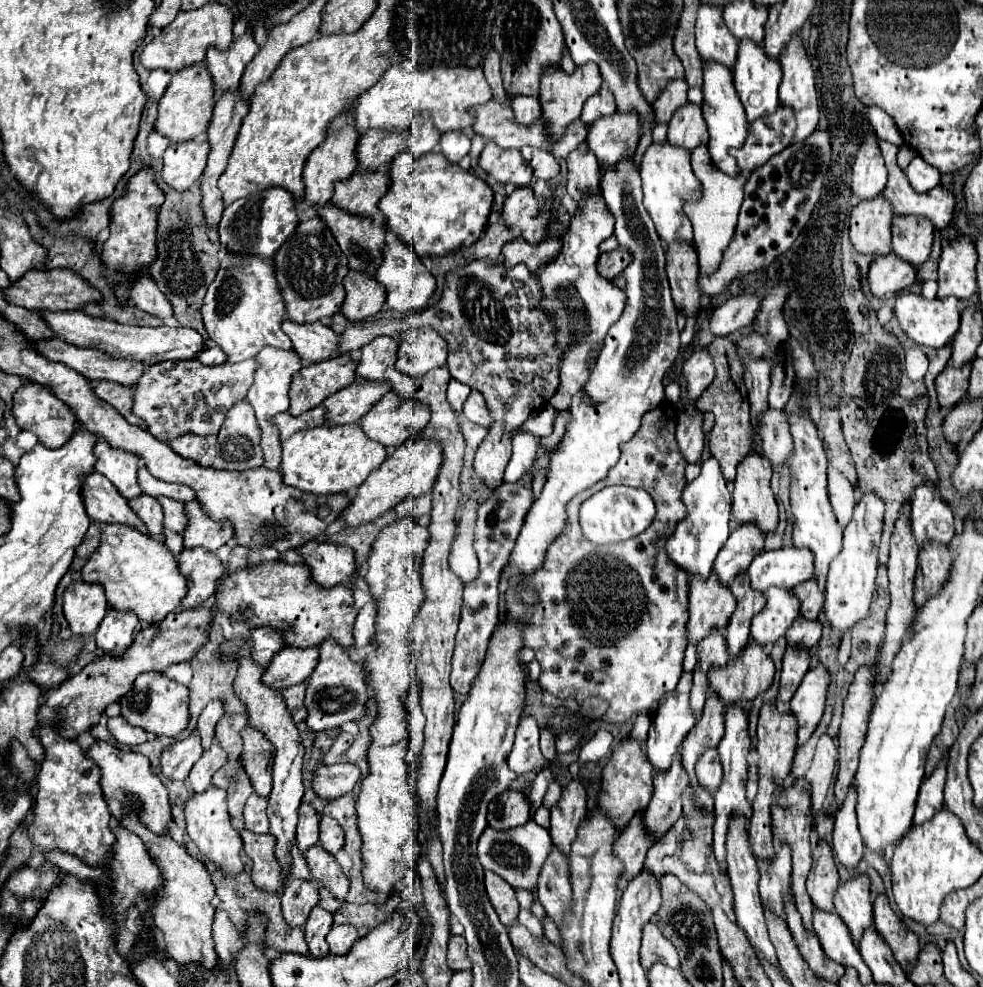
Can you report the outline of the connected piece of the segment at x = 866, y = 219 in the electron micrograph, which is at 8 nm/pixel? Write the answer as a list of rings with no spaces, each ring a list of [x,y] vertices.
[[[882,195],[878,199],[860,201],[850,215],[850,239],[852,239],[852,245],[856,247],[856,251],[870,253],[874,257],[888,255],[890,253],[890,223],[892,223],[892,217],[894,217],[894,211],[890,211],[890,205],[886,203],[886,199],[882,199]]]

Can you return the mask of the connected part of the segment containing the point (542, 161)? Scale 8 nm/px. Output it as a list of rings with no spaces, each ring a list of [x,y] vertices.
[[[524,147],[522,155],[534,167],[534,179],[556,179],[558,177],[560,165],[552,153],[536,149],[536,147]]]

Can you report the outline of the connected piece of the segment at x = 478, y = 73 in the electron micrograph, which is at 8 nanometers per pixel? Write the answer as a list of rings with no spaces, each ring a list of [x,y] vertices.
[[[402,61],[398,65],[392,65],[390,69],[386,69],[386,73],[380,77],[380,81],[370,87],[366,93],[360,95],[358,105],[356,105],[356,131],[364,133],[366,129],[384,129],[384,131],[392,131],[392,129],[408,129],[412,115],[418,111],[430,111],[434,125],[438,131],[450,131],[450,129],[468,129],[474,123],[474,115],[470,113],[472,107],[478,107],[482,103],[488,103],[492,99],[492,91],[490,85],[486,83],[482,65],[478,67],[431,67],[422,69],[418,65],[414,65],[414,61]]]

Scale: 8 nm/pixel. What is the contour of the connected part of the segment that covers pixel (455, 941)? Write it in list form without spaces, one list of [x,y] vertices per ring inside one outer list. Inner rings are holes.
[[[452,935],[448,943],[448,965],[452,971],[470,969],[470,959],[466,955],[466,939],[464,935]]]

